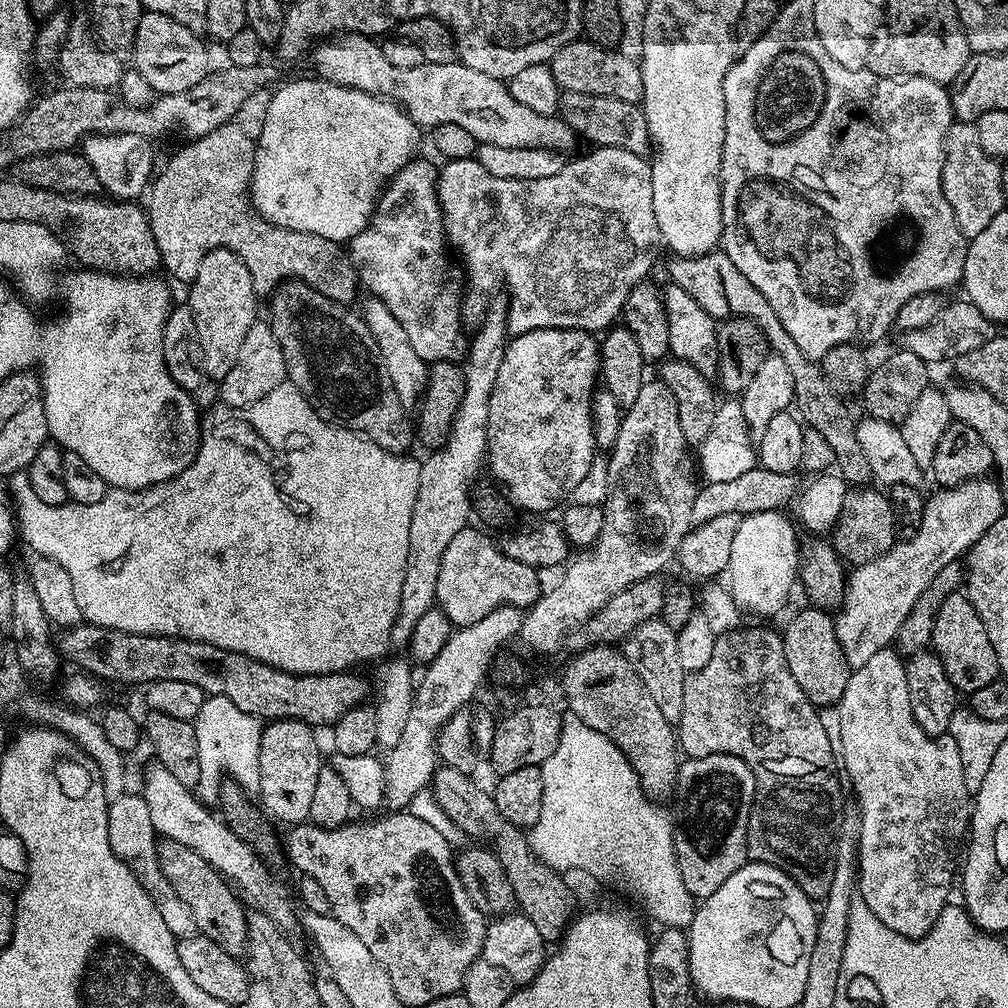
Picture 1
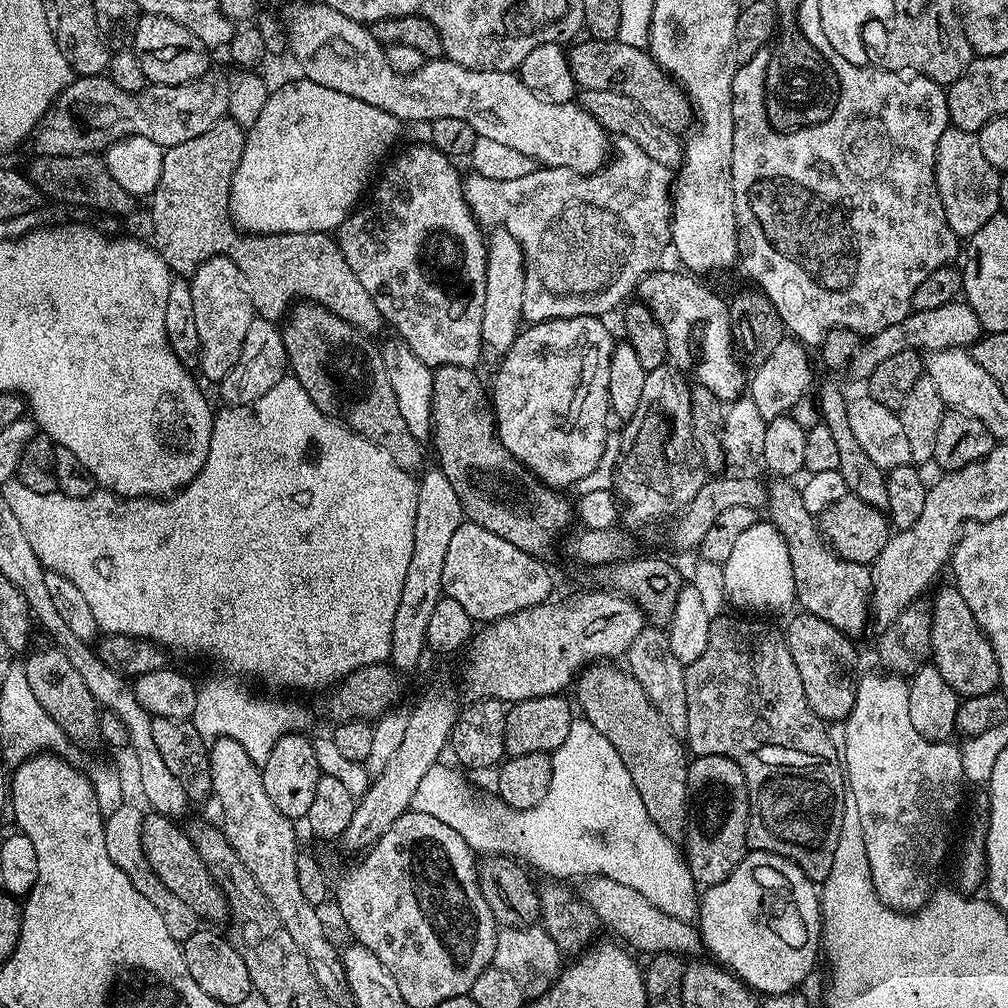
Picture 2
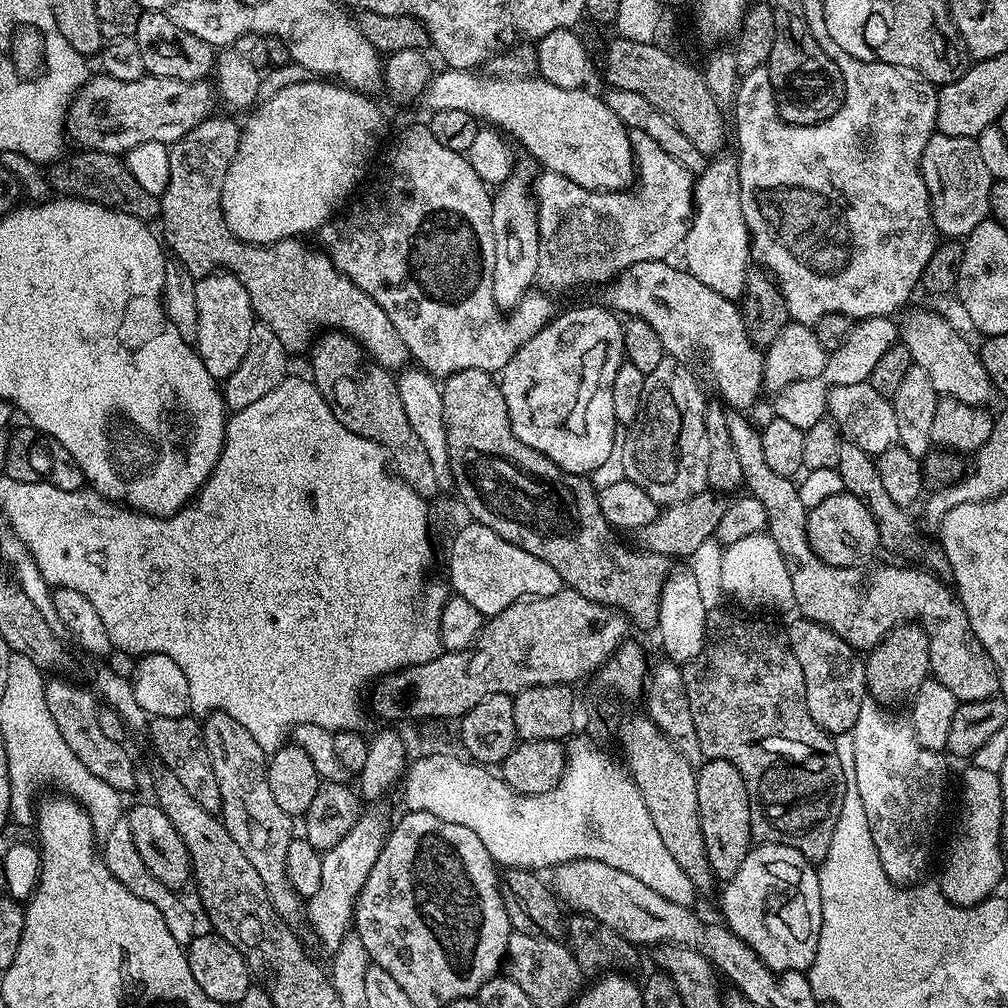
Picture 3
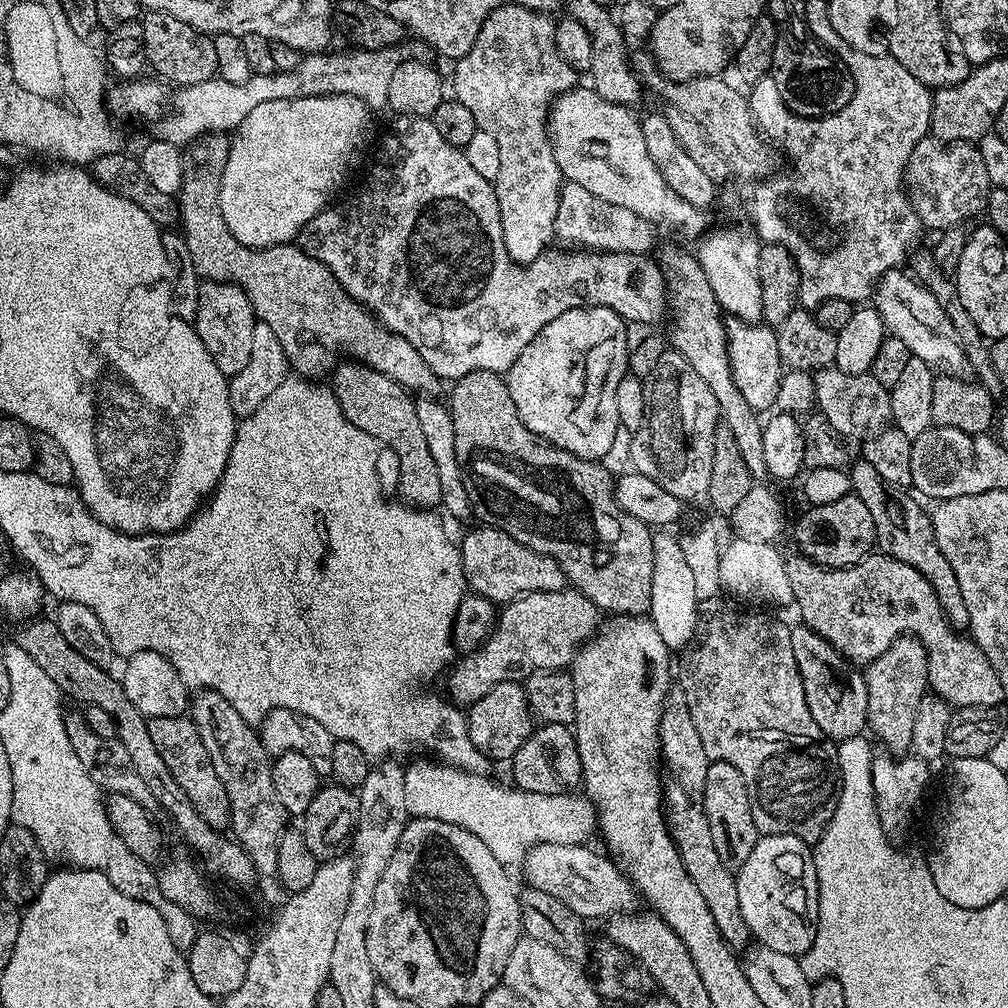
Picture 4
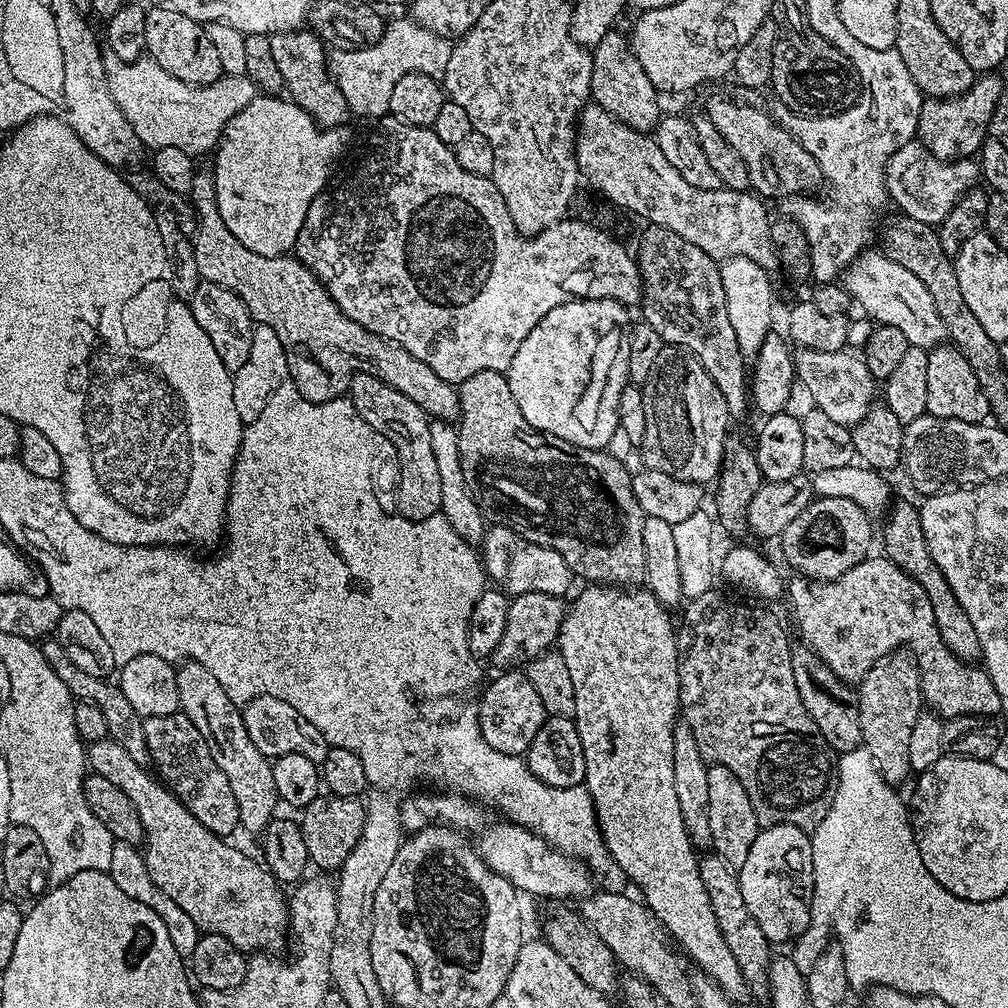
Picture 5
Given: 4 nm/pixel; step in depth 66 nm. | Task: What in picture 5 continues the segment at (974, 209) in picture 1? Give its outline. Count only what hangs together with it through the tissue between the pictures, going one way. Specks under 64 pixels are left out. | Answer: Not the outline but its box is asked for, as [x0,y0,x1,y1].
[884,139,982,226]

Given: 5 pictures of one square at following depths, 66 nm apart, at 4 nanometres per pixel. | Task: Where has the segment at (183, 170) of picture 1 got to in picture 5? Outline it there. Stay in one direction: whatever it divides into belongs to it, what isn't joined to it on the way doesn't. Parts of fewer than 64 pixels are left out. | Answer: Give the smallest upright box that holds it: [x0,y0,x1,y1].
[190,171,460,422]

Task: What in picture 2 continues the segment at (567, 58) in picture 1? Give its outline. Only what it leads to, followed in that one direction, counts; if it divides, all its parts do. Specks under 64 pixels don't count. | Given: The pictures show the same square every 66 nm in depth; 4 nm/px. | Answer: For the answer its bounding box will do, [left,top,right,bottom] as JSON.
[567,38,694,134]

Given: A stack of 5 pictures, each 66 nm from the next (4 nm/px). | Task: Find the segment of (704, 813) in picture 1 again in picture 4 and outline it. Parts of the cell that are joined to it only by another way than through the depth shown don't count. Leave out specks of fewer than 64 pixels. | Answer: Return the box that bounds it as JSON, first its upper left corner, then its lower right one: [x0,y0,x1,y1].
[702,760,758,870]

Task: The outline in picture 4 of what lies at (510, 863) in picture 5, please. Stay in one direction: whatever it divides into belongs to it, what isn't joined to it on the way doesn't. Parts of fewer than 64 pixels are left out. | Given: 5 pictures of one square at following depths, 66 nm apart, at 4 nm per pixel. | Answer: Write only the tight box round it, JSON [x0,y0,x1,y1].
[522,844,638,922]

